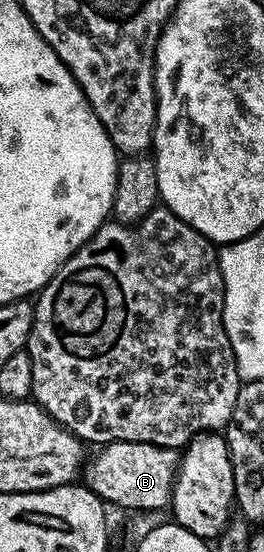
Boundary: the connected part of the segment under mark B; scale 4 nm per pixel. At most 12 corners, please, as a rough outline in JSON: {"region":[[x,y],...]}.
{"region":[[117,440],[84,484],[138,514],[169,505],[179,449]]}

